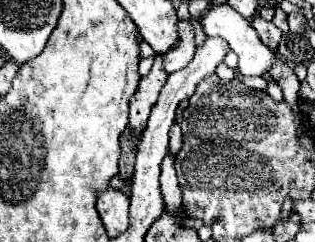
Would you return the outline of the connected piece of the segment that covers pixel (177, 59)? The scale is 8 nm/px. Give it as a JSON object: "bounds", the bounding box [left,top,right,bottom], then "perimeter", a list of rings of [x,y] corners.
{"bounds":[163,20,195,74],"perimeter":[[[179,20],[179,42],[177,46],[163,54],[163,70],[167,74],[181,70],[189,64],[189,60],[193,58],[193,50],[195,48],[195,32],[193,32],[193,24],[191,22],[183,22]]]}

